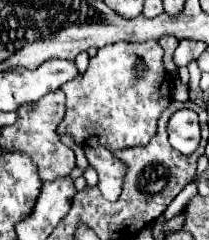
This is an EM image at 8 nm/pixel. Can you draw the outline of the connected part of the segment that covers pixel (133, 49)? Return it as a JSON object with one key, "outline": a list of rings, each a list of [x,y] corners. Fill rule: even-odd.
{"outline":[[[157,41],[145,43],[117,43],[99,49],[95,57],[89,59],[89,67],[83,75],[65,83],[61,89],[67,95],[67,113],[65,119],[57,127],[57,135],[71,135],[77,147],[99,149],[105,147],[111,153],[147,145],[151,137],[157,133],[157,121],[163,109],[171,103],[171,81],[163,67],[163,49]]]}

